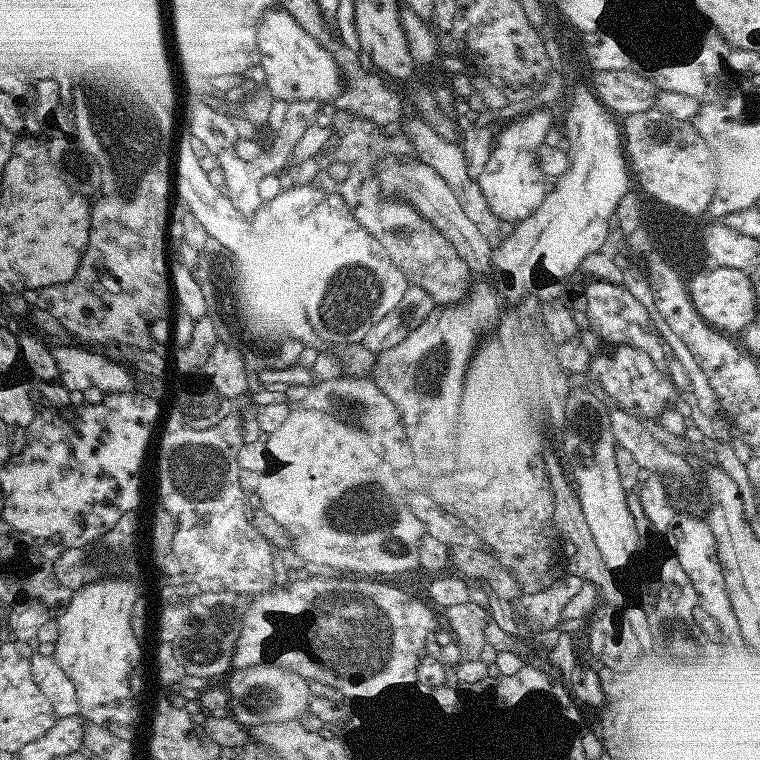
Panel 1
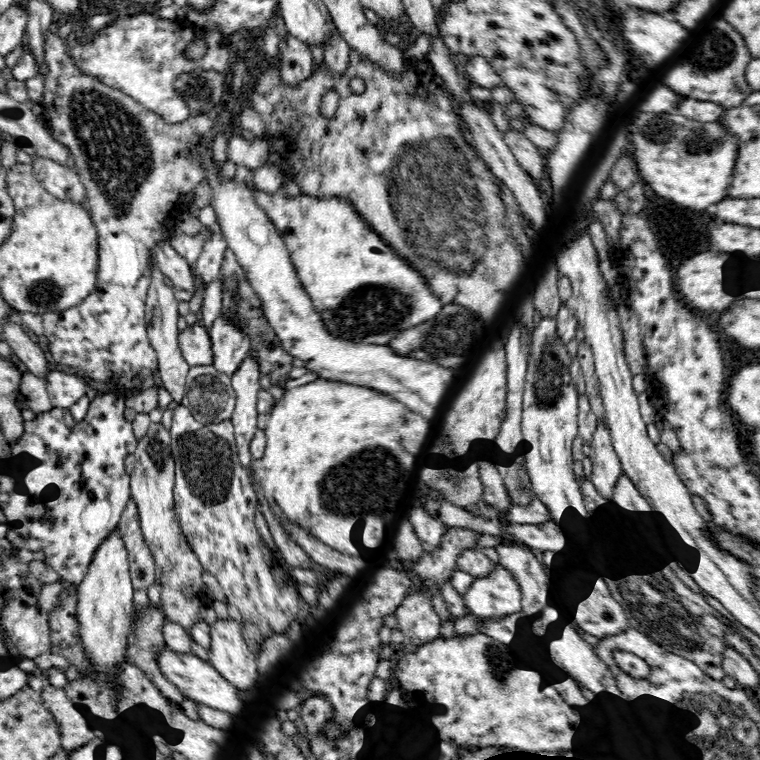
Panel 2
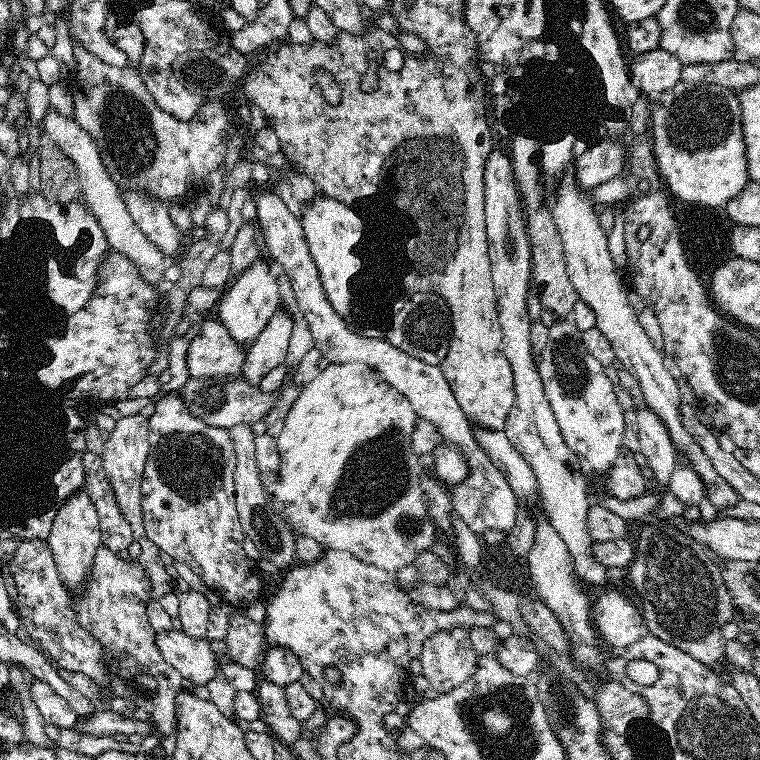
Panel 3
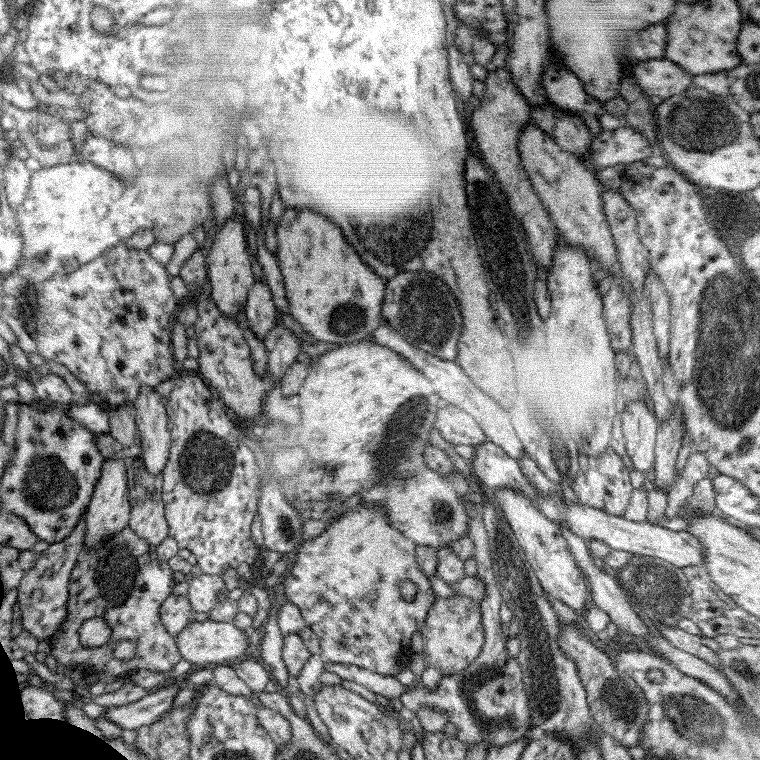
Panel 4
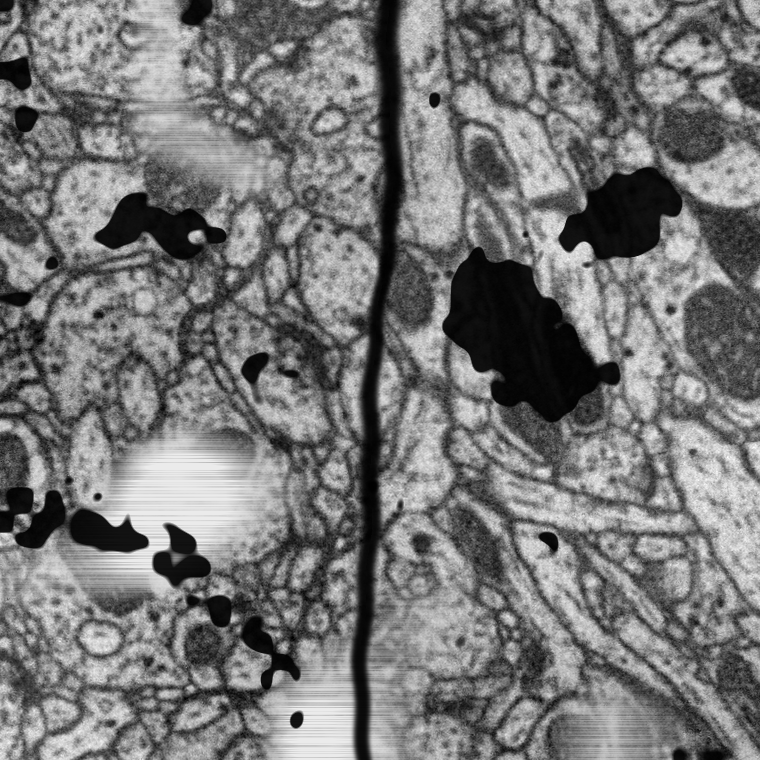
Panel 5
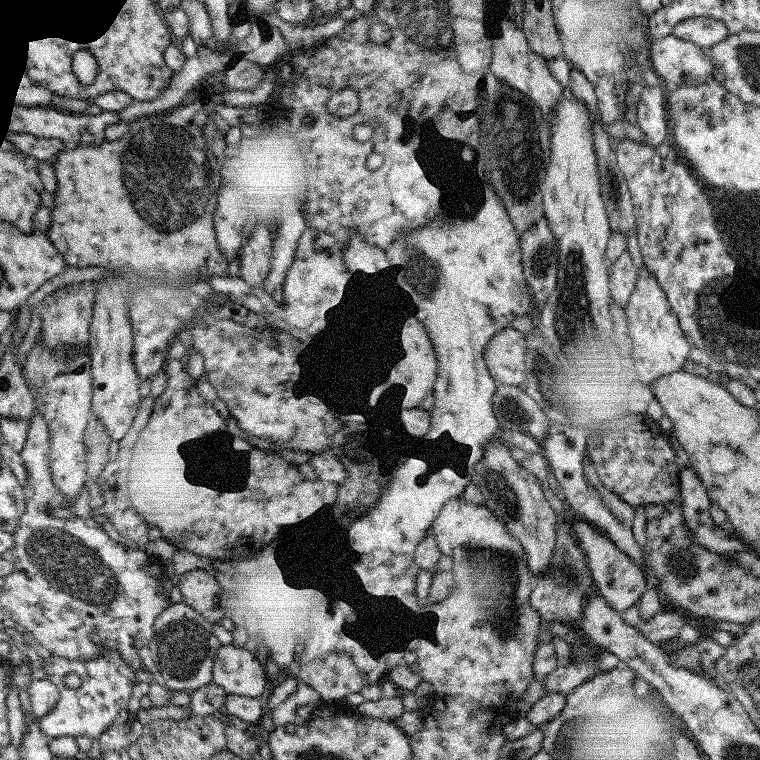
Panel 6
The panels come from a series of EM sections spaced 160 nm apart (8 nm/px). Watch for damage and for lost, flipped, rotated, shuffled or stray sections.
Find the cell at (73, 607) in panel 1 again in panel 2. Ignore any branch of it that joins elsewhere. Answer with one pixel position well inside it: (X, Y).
(106, 596)

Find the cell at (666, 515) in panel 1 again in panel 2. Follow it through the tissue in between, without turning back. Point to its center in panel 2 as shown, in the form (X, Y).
(605, 465)

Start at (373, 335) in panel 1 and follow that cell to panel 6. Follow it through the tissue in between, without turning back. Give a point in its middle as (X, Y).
(464, 274)

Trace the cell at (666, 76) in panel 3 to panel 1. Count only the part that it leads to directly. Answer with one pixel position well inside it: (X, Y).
(625, 93)

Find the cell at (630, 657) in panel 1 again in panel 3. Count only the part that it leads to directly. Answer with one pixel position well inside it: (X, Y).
(621, 625)

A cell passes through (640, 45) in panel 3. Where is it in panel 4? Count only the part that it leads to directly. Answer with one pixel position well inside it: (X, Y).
(645, 45)

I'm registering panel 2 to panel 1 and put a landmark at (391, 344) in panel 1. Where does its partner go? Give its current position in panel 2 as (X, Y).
(420, 357)

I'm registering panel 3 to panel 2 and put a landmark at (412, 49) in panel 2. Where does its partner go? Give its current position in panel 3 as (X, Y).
(435, 65)

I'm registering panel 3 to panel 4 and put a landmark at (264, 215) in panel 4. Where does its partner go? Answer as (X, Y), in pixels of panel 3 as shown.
(294, 222)

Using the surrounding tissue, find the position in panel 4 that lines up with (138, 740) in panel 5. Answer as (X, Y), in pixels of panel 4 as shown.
(116, 728)

